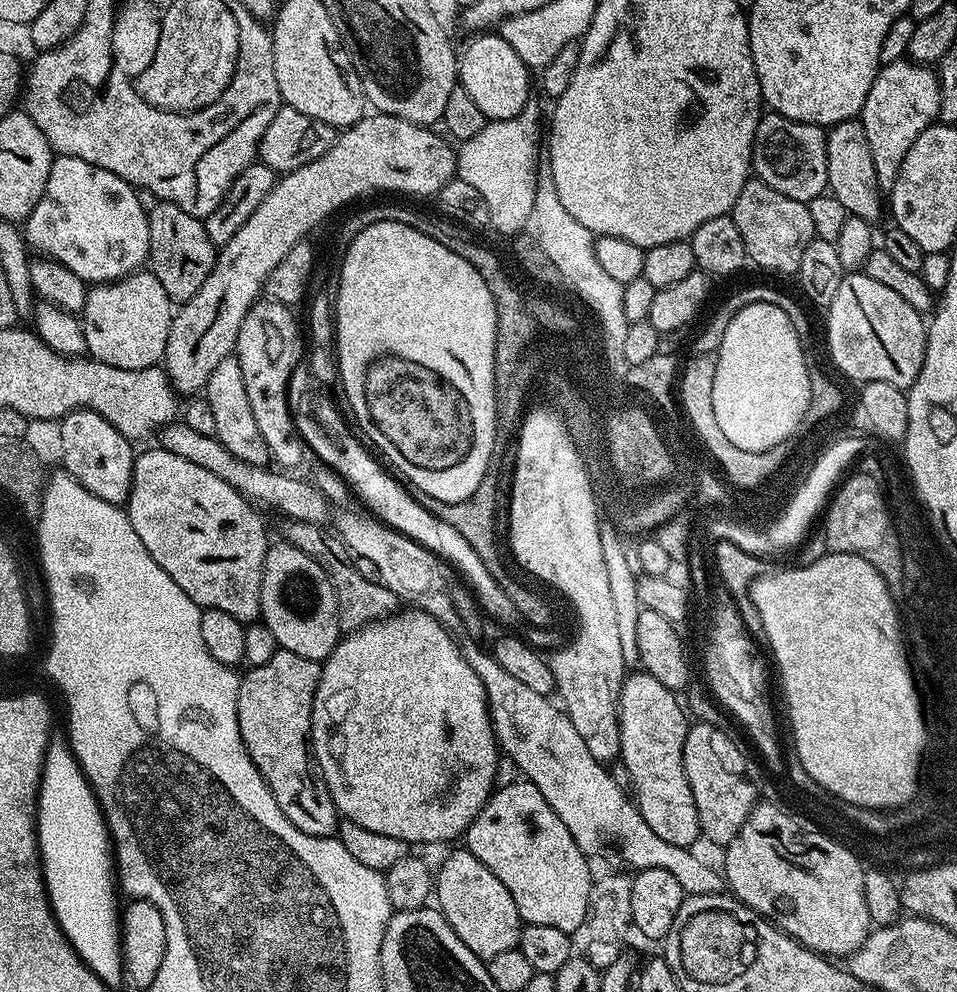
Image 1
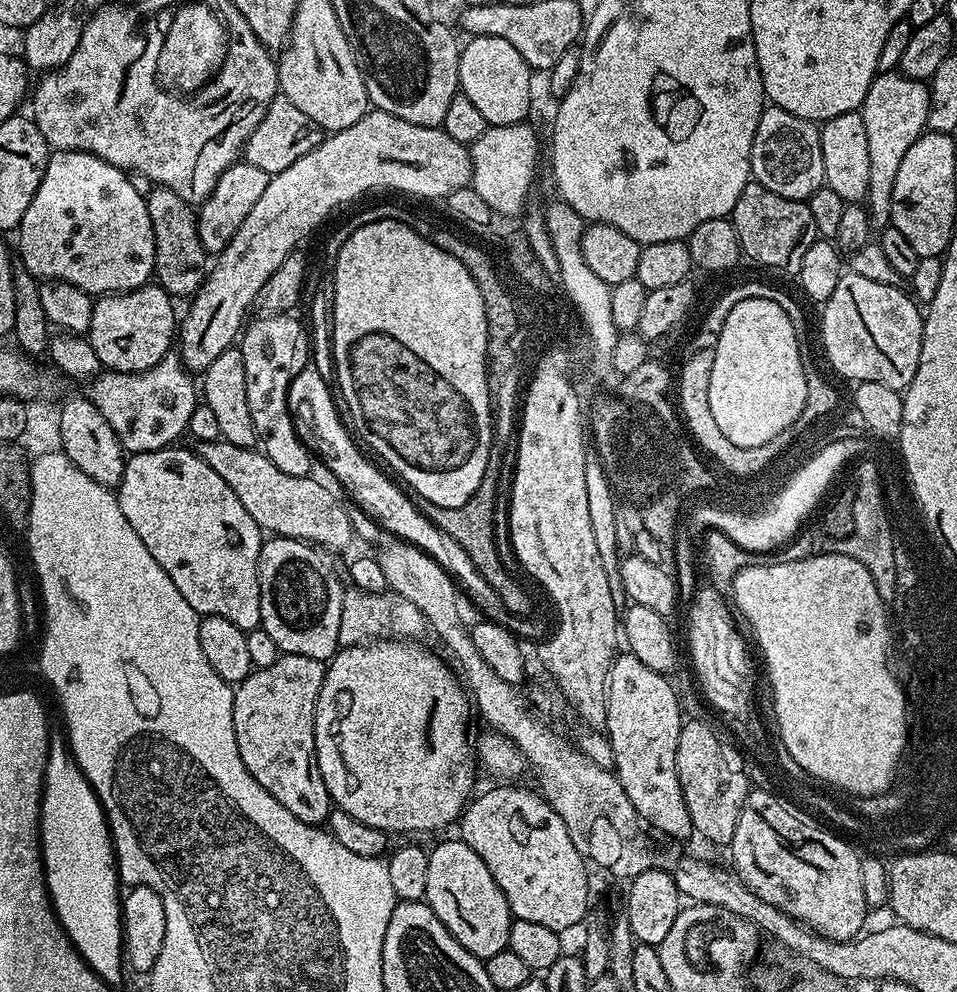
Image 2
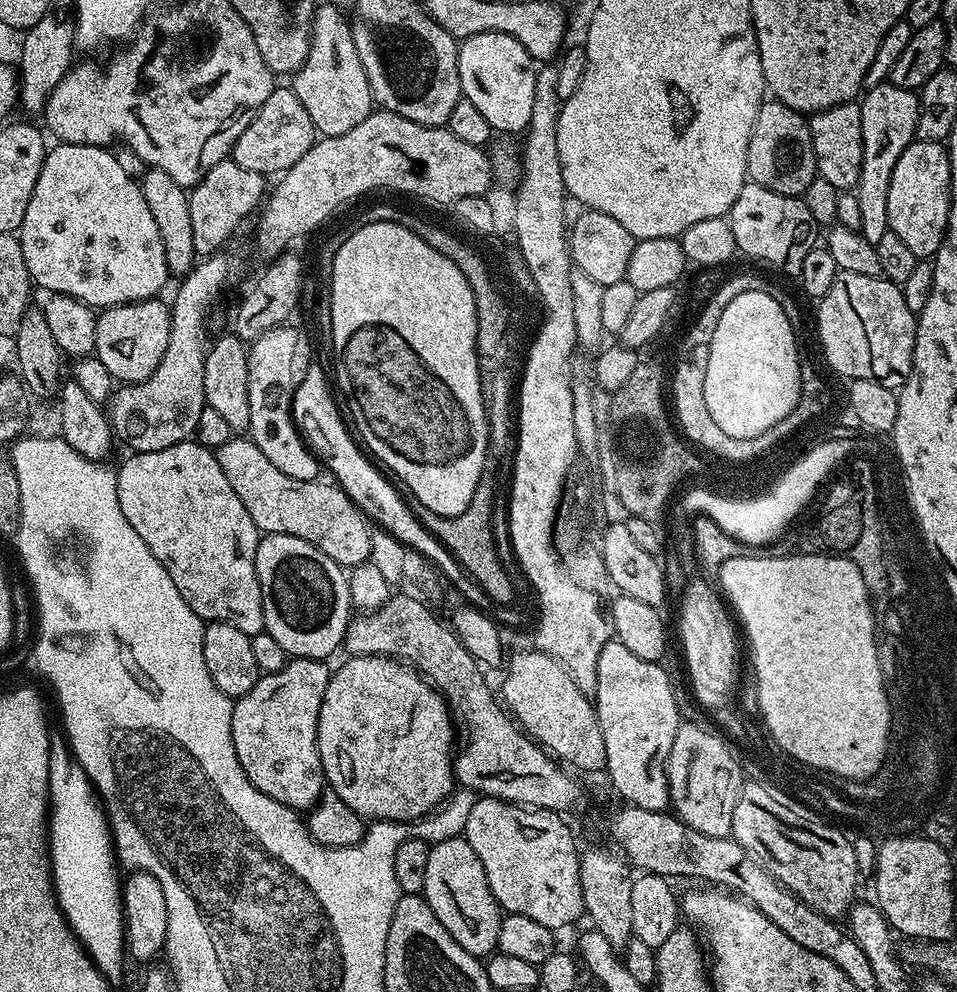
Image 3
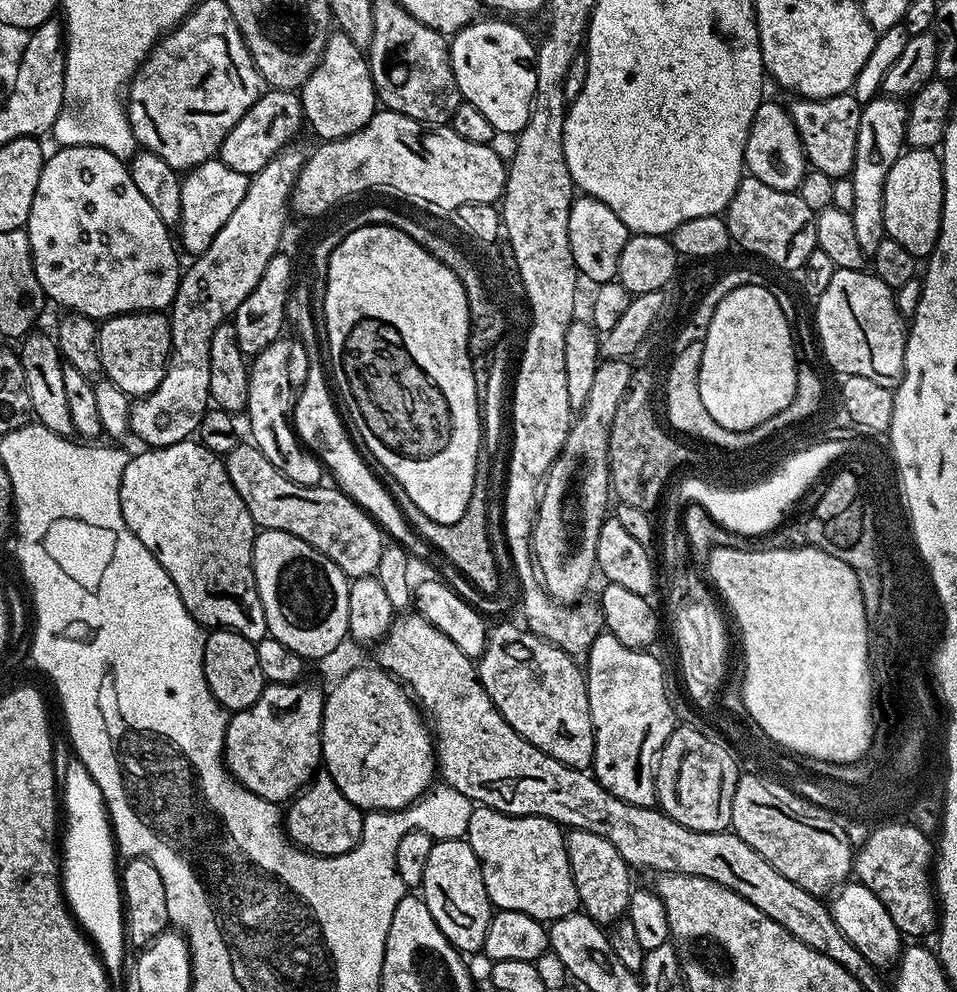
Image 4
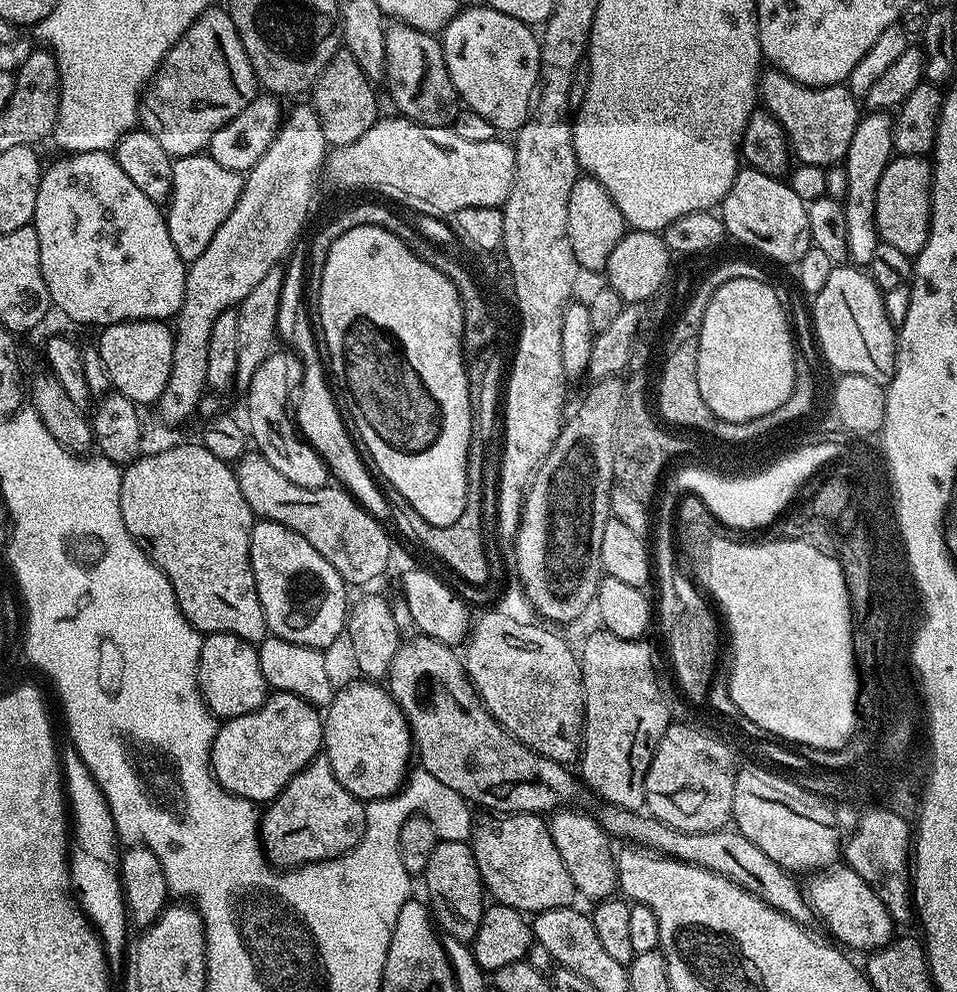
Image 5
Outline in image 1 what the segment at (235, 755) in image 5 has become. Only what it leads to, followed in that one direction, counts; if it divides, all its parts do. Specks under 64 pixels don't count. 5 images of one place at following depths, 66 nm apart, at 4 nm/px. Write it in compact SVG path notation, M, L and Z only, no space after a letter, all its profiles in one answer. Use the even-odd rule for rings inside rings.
M278 650L270 662L262 662L257 668L249 667L243 673L238 690L238 726L242 734L242 742L268 789L274 794L282 814L302 830L302 834L311 836L331 836L338 828L338 813L332 803L330 790L317 778L314 767L314 753L310 747L312 735L312 703L316 687L320 681L321 665L310 658L302 658L302 654L294 654Z

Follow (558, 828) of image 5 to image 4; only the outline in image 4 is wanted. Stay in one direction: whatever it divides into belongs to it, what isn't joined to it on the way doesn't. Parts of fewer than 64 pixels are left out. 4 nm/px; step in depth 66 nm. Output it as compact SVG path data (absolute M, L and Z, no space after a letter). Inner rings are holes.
M571 829L565 835L565 844L583 911L601 926L616 923L627 913L629 906L629 898L632 893L630 866L618 853L613 843L592 831Z

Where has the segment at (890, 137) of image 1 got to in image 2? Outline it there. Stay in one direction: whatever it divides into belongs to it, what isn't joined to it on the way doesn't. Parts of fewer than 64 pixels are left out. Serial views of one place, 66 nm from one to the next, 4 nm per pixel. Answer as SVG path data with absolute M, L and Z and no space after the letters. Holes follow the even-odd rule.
M894 71L877 75L859 109L866 126L866 143L870 150L870 182L866 207L877 229L889 227L892 219L894 177L898 175L898 165L906 155L906 150L910 150L916 139L924 135L928 127L928 111L931 108L927 83L906 78L900 75L899 71Z

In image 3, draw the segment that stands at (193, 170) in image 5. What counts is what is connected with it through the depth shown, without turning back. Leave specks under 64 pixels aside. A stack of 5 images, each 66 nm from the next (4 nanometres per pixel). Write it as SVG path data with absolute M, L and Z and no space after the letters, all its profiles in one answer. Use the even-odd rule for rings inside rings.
M231 158L218 162L205 171L196 187L188 192L190 226L194 229L194 250L197 257L213 256L236 232L236 227L261 207L266 194L265 177L254 170L242 170Z

